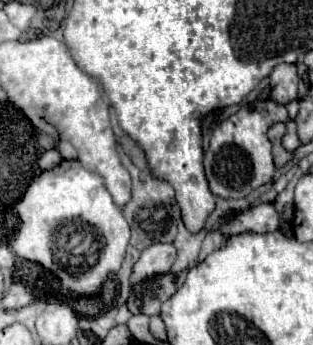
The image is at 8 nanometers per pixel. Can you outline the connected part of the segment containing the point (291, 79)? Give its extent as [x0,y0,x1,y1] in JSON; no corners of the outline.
[271,65,297,105]

